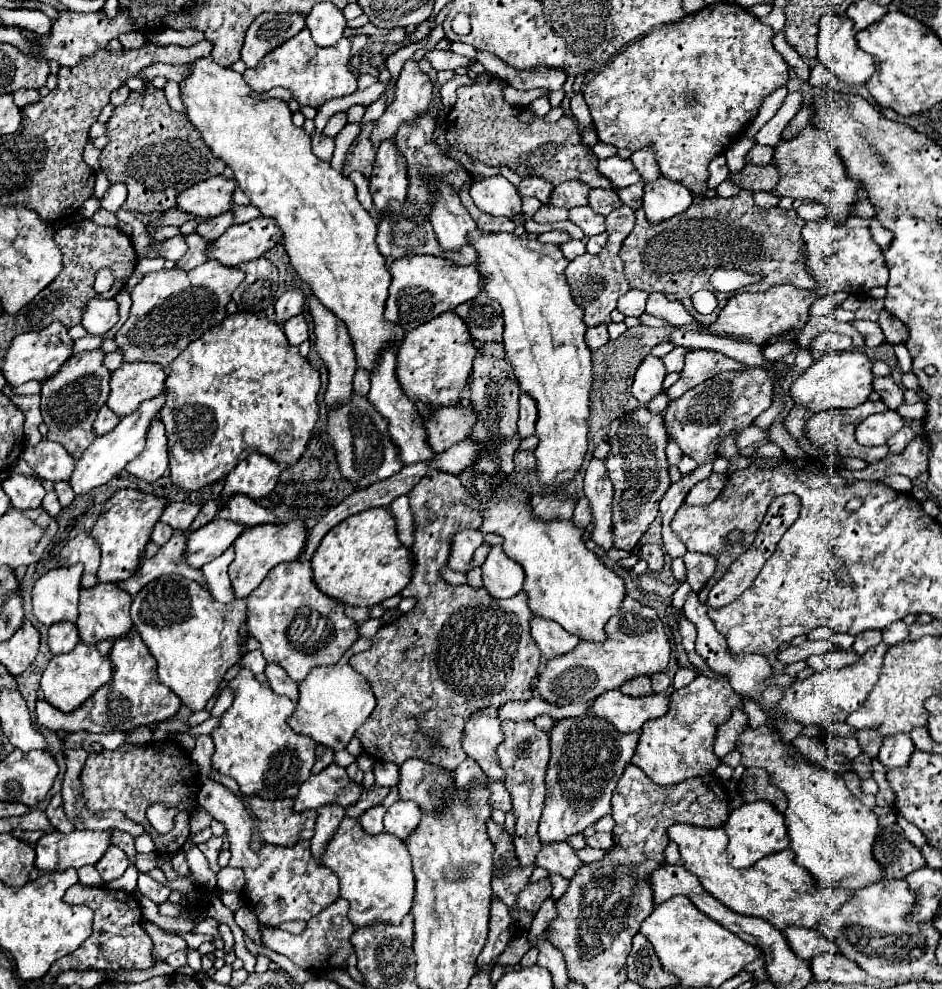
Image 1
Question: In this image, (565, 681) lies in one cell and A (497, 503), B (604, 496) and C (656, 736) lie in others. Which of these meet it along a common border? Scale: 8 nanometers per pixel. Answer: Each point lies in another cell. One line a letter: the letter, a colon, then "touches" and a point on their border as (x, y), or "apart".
A: touches (605, 626)
B: apart
C: apart

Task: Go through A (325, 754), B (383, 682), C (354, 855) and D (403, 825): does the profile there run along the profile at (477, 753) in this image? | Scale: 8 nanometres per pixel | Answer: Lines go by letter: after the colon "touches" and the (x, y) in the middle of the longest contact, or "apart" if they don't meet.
A: apart
B: touches (465, 724)
C: apart
D: apart

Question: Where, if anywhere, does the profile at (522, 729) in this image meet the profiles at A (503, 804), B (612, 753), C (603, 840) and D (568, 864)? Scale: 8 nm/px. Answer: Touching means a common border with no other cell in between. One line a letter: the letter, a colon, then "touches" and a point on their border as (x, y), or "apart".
A: touches (508, 792)
B: touches (541, 812)
C: apart
D: touches (537, 854)

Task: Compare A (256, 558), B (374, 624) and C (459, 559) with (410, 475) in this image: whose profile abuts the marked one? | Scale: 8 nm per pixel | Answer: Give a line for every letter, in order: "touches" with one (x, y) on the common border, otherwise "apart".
A: touches (304, 545)
B: apart
C: apart

